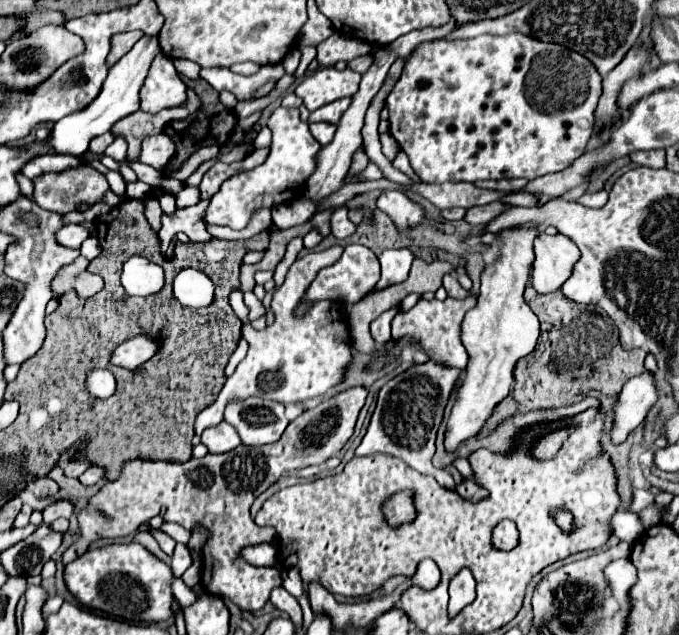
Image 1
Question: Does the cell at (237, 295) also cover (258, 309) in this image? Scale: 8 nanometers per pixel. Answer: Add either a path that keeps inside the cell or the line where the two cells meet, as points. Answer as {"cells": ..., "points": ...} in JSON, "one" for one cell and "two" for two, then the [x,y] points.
{"cells":"two","points":[[244,293],[243,297],[245,305],[247,306],[247,309],[249,309],[249,315],[247,315],[247,319],[249,319],[250,322]]}

